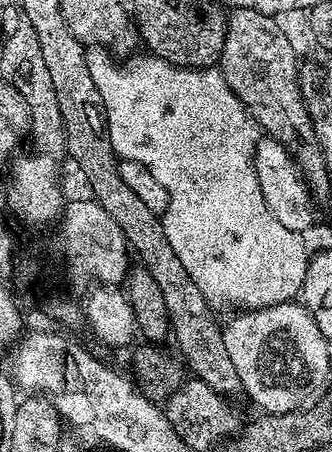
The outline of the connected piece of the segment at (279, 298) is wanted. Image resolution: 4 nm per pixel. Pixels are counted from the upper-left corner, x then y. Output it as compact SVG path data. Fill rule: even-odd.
M93 46L85 53L87 66L91 70L91 78L95 78L95 86L103 98L105 107L105 120L109 123L109 137L113 151L121 160L134 160L143 162L147 170L163 186L163 190L169 195L167 210L163 214L163 223L167 242L171 242L171 250L175 250L175 258L183 262L183 270L187 270L189 277L199 286L203 298L211 306L217 304L245 304L249 308L263 308L267 304L284 304L292 301L300 293L303 286L303 278L307 274L310 253L305 252L305 244L302 233L287 230L287 226L279 223L279 218L267 210L267 202L263 202L263 190L259 190L259 178L255 174L253 165L253 151L259 139L259 129L256 122L249 117L249 111L239 102L239 98L227 86L223 74L216 67L211 68L176 68L158 56L144 54L145 56L133 56L126 64L116 64L110 53L100 46Z

